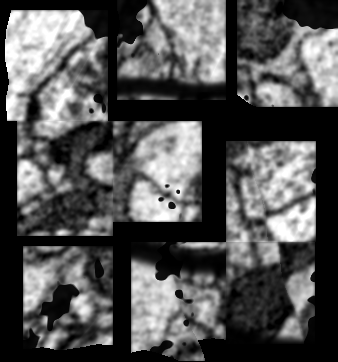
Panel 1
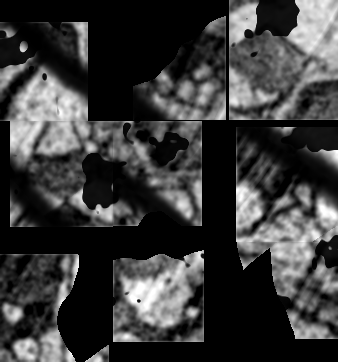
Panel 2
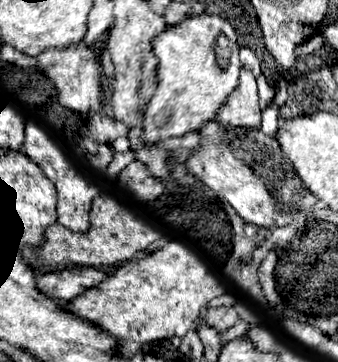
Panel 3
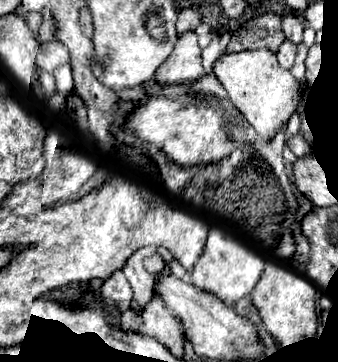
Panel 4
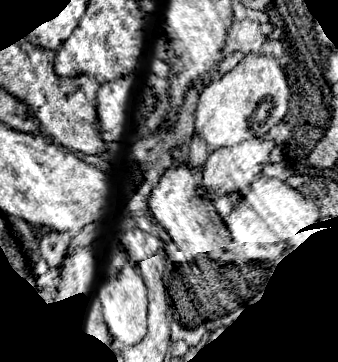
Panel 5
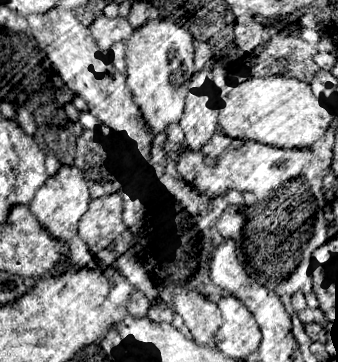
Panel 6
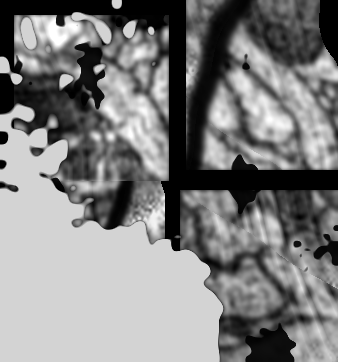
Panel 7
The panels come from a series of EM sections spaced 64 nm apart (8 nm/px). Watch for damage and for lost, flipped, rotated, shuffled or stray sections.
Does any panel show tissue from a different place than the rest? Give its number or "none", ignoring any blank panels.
none

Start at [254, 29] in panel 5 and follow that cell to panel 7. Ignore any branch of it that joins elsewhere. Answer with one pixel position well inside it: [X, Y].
[129, 55]

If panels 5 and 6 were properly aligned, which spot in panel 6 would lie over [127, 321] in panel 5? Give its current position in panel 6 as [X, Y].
[238, 337]

